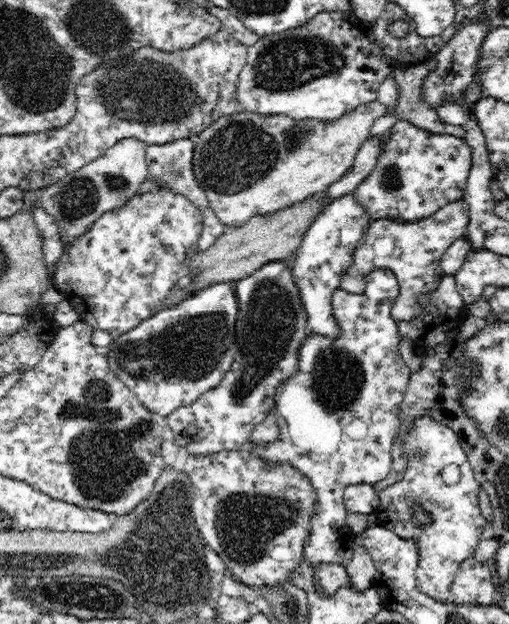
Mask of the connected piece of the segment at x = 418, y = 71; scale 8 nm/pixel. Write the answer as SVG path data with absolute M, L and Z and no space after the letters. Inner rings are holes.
M434 59L427 60L417 66L404 67L398 70L398 102L396 103L396 116L398 119L410 121L415 127L427 133L454 135L464 138L465 130L456 125L449 125L441 121L436 108L427 106L423 98L423 83L427 73L437 68Z

